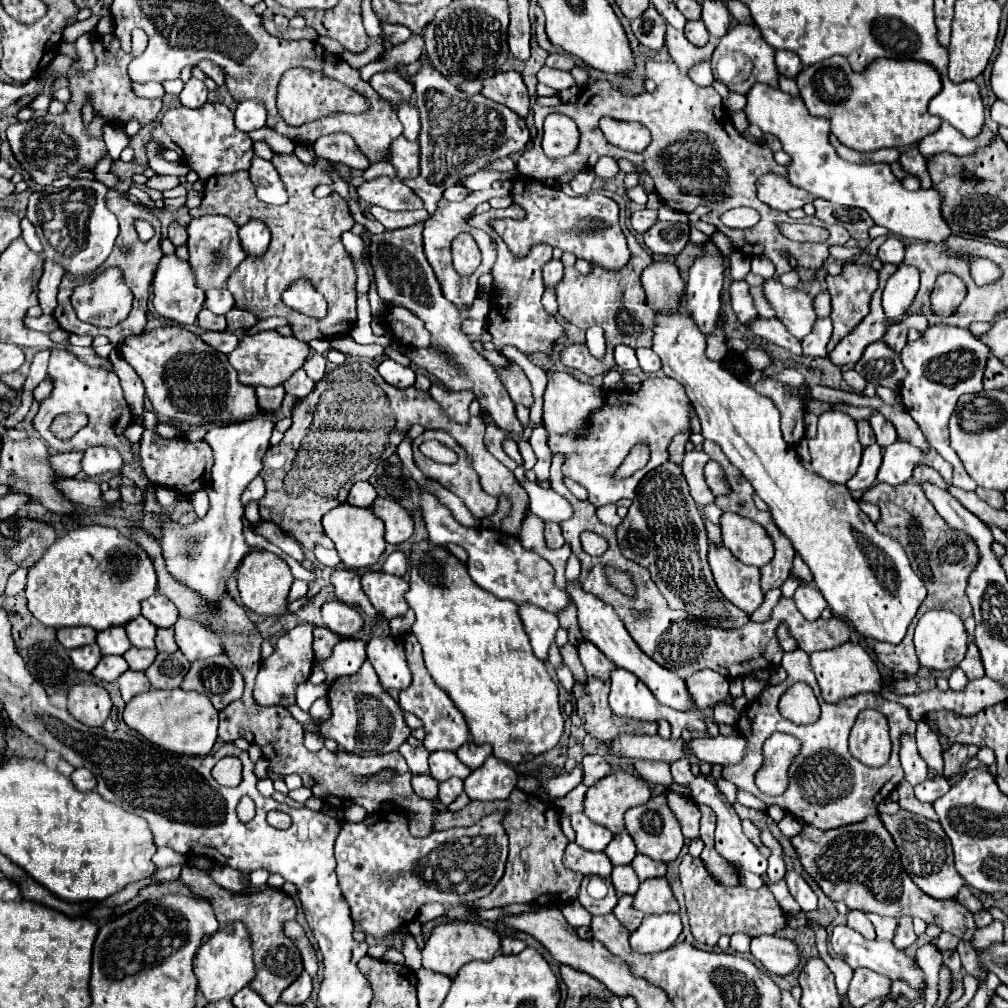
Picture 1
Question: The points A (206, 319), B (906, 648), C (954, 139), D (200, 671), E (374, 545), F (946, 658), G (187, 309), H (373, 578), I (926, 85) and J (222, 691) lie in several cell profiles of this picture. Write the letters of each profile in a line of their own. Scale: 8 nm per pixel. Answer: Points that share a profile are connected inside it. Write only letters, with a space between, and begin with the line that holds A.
A
B
C
D J
E
F
G
H
I

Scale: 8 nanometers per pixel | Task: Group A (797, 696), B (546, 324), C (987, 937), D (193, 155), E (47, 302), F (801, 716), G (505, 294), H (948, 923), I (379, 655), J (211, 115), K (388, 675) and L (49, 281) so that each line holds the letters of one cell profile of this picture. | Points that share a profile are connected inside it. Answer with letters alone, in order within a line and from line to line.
A F
B G
C
D J
E L
H
I K

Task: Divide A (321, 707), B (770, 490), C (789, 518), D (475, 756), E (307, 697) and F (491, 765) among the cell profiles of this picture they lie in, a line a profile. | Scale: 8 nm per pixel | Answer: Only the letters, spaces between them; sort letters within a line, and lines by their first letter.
A
B C
D
E
F

